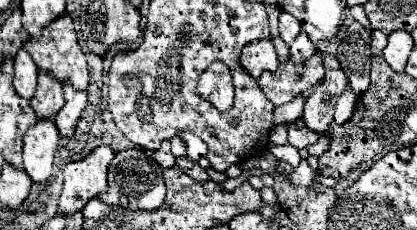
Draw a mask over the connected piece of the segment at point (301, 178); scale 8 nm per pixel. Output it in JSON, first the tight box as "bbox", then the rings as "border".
{"bbox":[288,159,318,185],"border":[[[302,159],[300,161],[300,165],[288,175],[290,179],[292,179],[292,183],[300,183],[300,185],[308,185],[312,179],[316,179],[318,177],[318,173],[308,165],[308,161],[306,159]]]}

